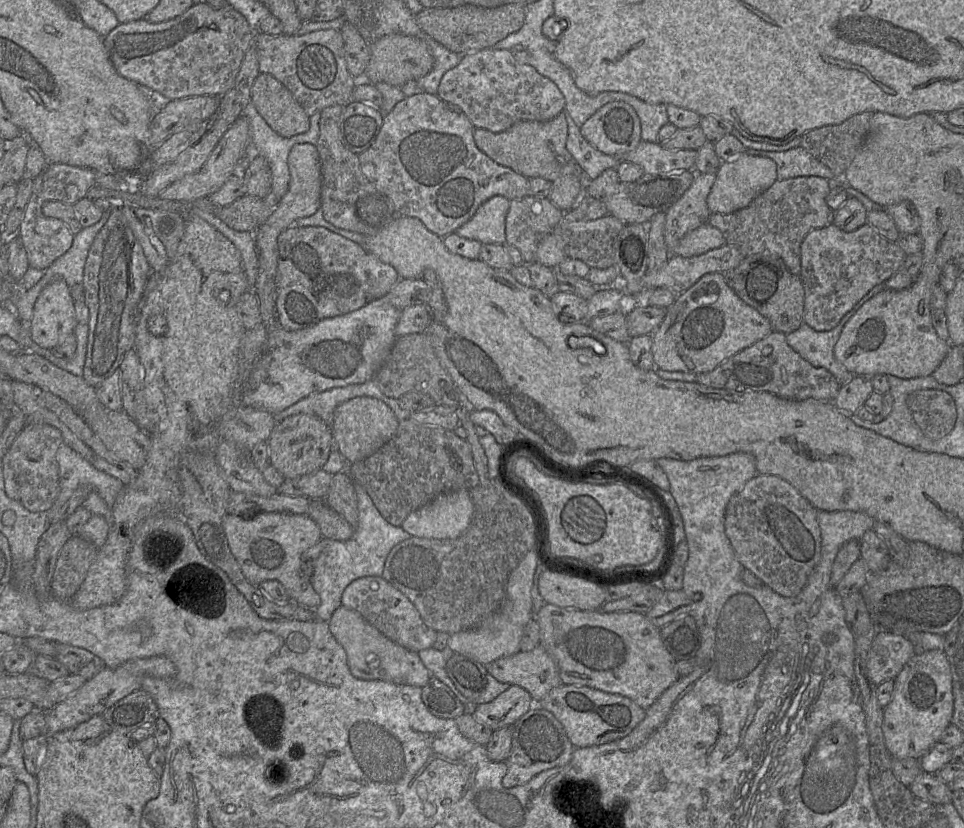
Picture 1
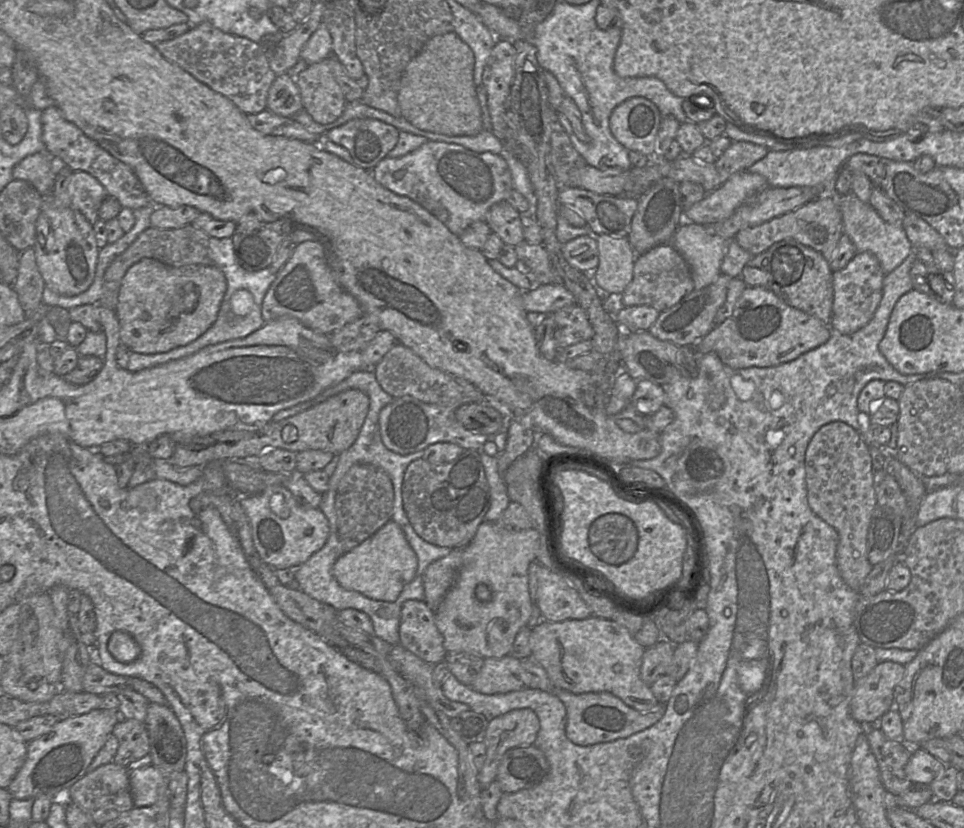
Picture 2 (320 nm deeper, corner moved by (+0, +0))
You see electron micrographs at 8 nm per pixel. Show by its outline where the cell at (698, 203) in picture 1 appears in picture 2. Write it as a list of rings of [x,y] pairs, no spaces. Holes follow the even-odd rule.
[[[735,141],[716,158],[714,165],[723,184],[732,174],[747,170],[764,158],[769,149],[765,146],[745,141]]]

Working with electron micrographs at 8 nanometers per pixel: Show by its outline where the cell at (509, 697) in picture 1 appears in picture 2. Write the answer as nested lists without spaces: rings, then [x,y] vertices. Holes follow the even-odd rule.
[[[527,708],[509,711],[488,722],[484,738],[486,759],[478,772],[482,788],[490,785],[490,777],[496,780],[498,766],[506,751],[534,744],[539,729],[540,722],[536,713]]]

